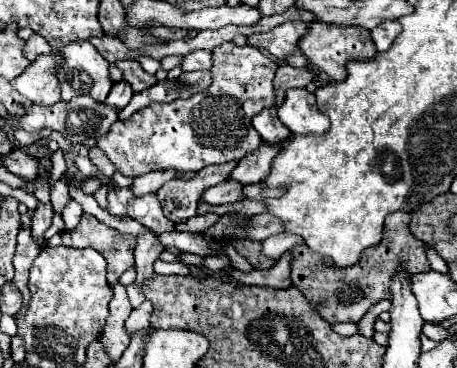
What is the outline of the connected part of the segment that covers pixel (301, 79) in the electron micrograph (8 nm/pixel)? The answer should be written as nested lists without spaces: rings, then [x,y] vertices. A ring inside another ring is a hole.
[[[287,63],[279,65],[277,75],[275,75],[275,81],[273,81],[273,85],[275,85],[275,97],[277,97],[277,103],[275,105],[279,107],[283,103],[285,91],[289,87],[305,87],[307,83],[311,83],[313,75],[315,73],[311,69],[293,69]]]

